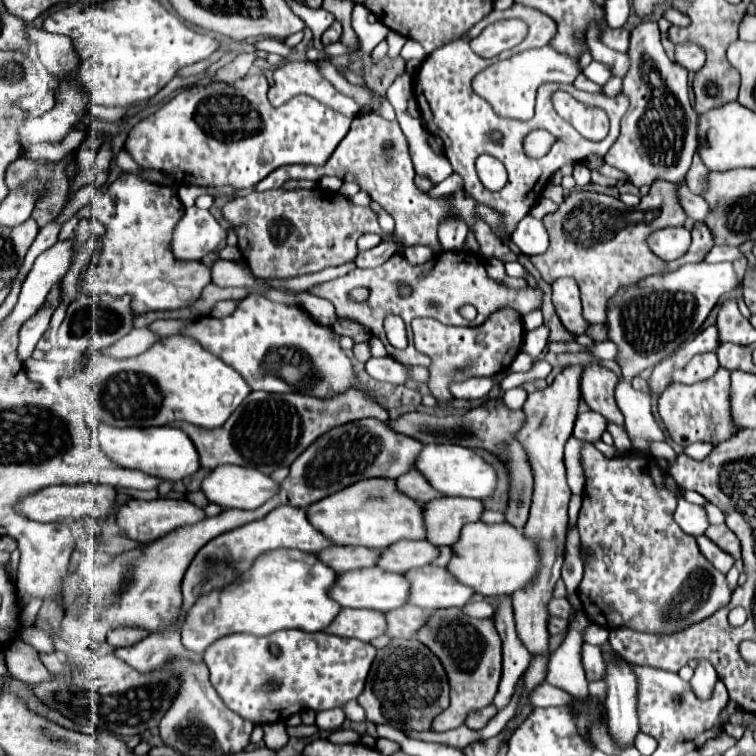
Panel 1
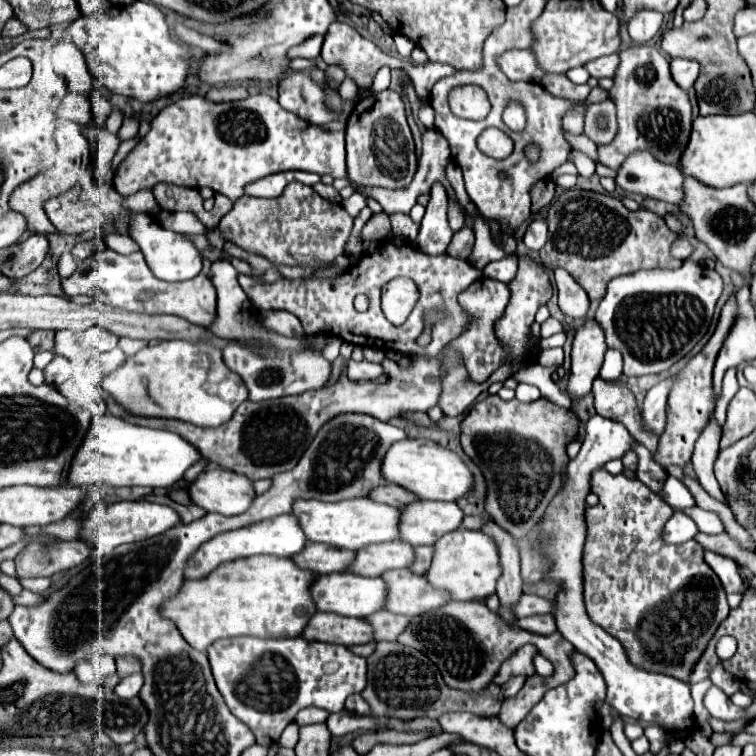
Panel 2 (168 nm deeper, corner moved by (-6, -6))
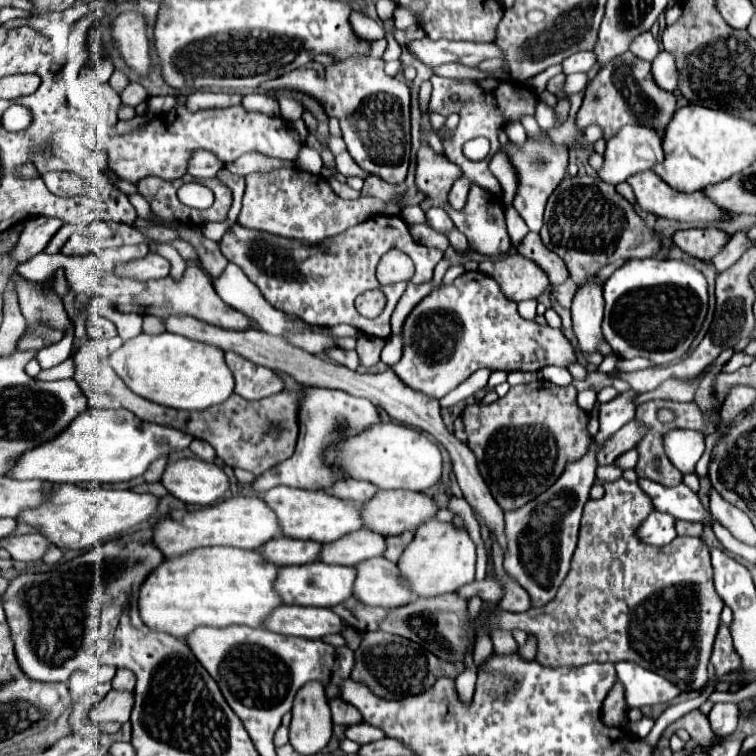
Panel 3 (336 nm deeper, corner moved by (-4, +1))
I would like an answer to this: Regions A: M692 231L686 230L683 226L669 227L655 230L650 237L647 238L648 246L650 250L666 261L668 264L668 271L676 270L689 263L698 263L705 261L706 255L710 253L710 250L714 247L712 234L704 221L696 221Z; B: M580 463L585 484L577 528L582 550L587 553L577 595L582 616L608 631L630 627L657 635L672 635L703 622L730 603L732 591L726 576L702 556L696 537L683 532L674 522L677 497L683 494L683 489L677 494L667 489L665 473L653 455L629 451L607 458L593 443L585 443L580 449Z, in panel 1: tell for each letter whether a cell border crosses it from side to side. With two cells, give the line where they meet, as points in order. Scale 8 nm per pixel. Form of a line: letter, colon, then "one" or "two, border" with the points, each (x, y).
A: two, border (691, 232), (687, 250), (680, 257), (668, 263)
B: one

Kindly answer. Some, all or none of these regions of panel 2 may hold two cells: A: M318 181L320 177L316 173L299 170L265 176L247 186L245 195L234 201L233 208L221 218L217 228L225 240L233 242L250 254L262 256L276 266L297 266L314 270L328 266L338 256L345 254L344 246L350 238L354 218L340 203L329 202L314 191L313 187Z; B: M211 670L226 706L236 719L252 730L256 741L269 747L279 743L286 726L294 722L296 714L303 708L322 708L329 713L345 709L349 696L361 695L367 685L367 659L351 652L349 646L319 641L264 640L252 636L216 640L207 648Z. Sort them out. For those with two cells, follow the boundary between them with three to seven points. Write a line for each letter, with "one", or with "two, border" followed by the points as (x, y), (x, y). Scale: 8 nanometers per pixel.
A: two, border (312, 187), (306, 183), (293, 181), (276, 197), (266, 198), (245, 195)
B: one

